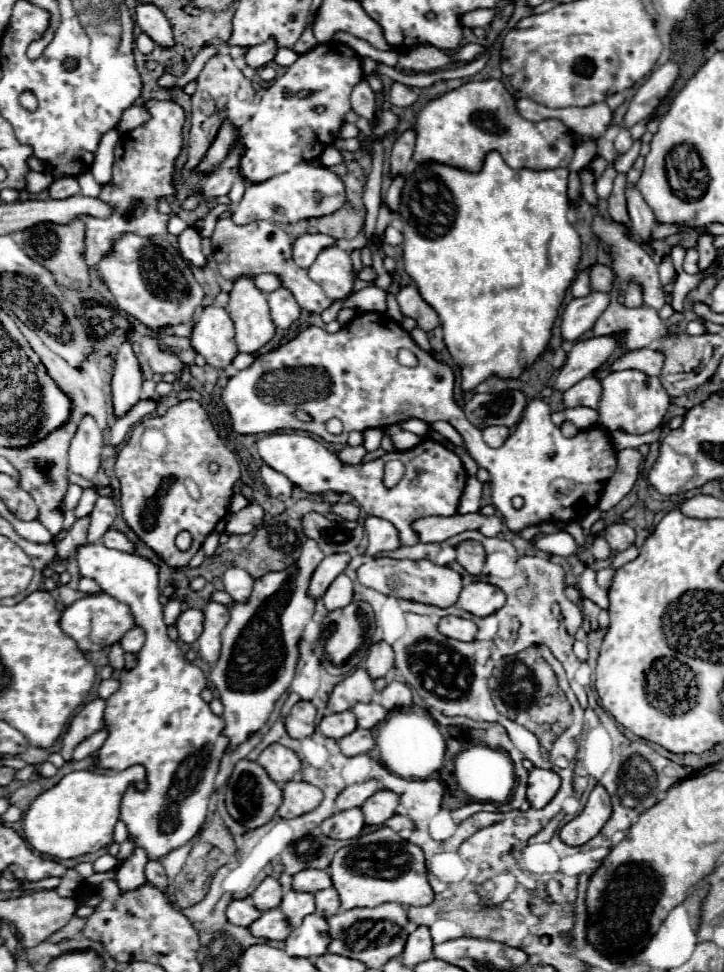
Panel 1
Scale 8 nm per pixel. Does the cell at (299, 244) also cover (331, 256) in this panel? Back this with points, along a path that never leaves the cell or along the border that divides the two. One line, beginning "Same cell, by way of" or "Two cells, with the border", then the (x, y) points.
Two cells, with the border (307, 270), (326, 247), (339, 244)

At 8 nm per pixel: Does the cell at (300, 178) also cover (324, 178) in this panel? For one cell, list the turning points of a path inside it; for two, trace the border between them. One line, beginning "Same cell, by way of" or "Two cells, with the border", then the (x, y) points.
Same cell, by way of (312, 175)

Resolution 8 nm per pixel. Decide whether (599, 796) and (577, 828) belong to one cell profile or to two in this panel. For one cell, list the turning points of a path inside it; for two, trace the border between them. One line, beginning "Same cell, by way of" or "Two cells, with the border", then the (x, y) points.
Same cell, by way of (595, 814)

